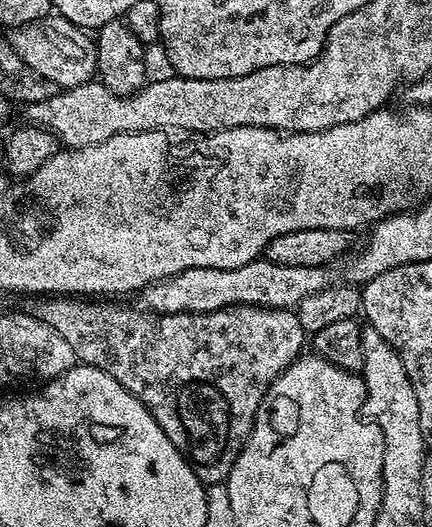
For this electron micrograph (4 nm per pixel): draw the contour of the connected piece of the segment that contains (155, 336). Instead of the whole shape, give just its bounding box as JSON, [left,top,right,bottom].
[30,297,306,487]

